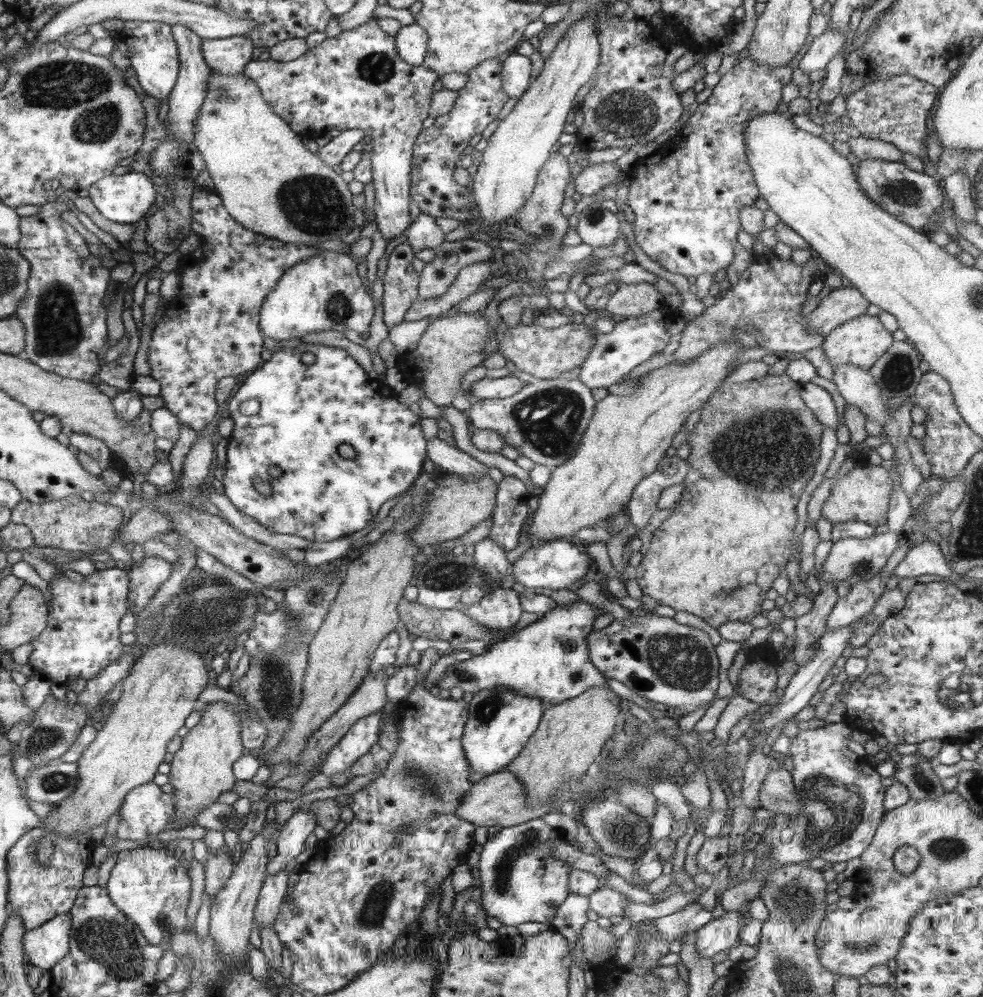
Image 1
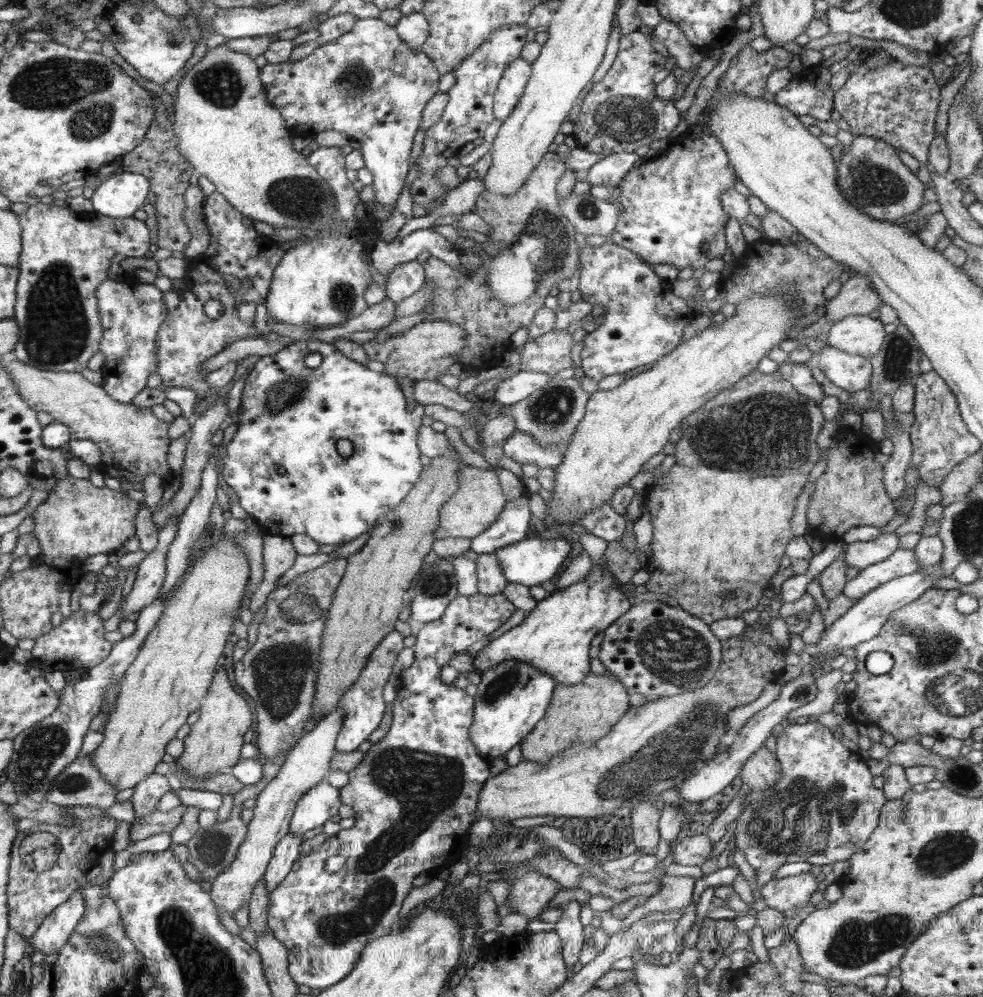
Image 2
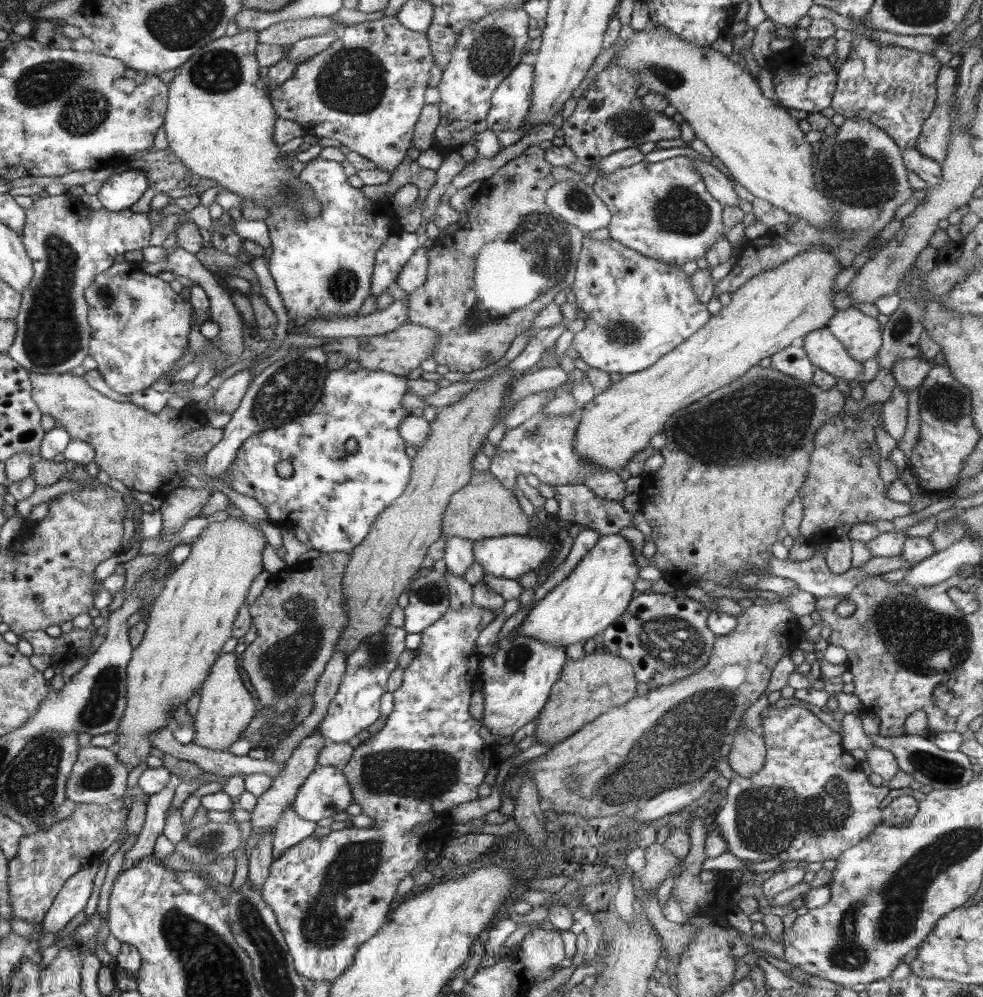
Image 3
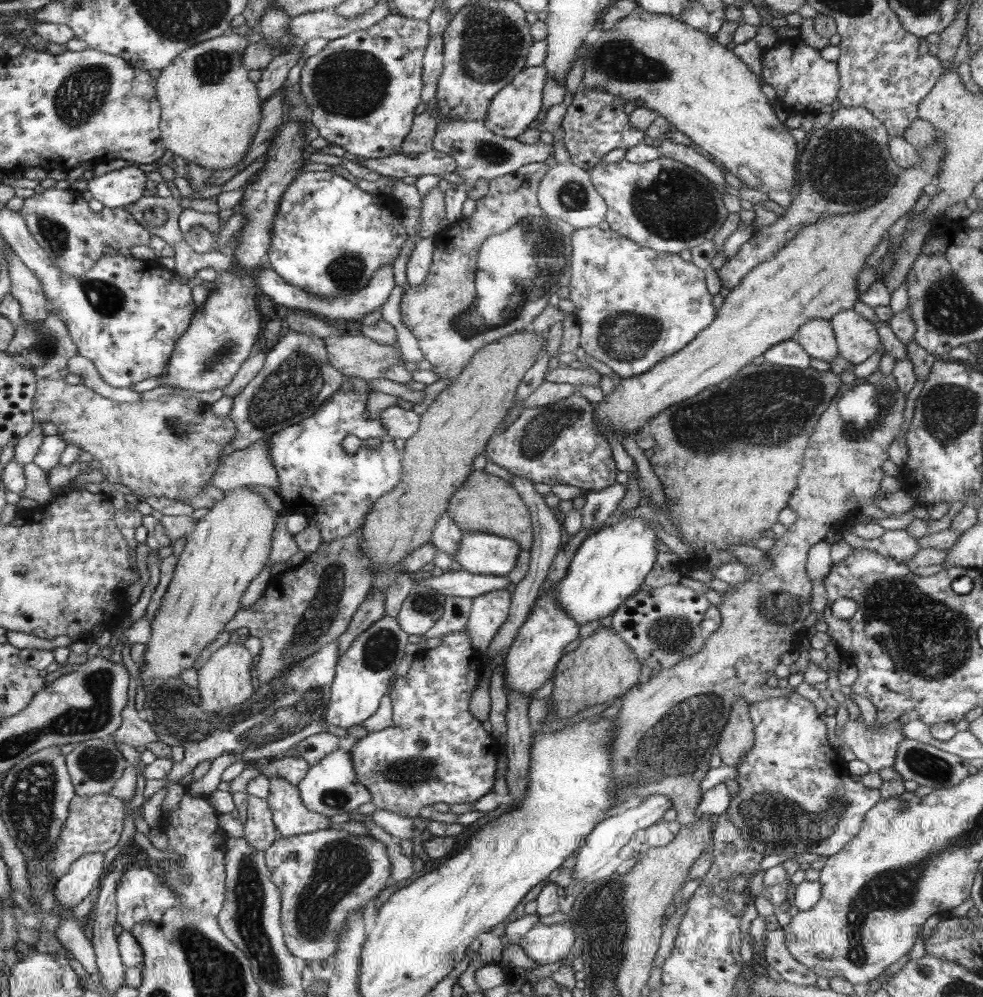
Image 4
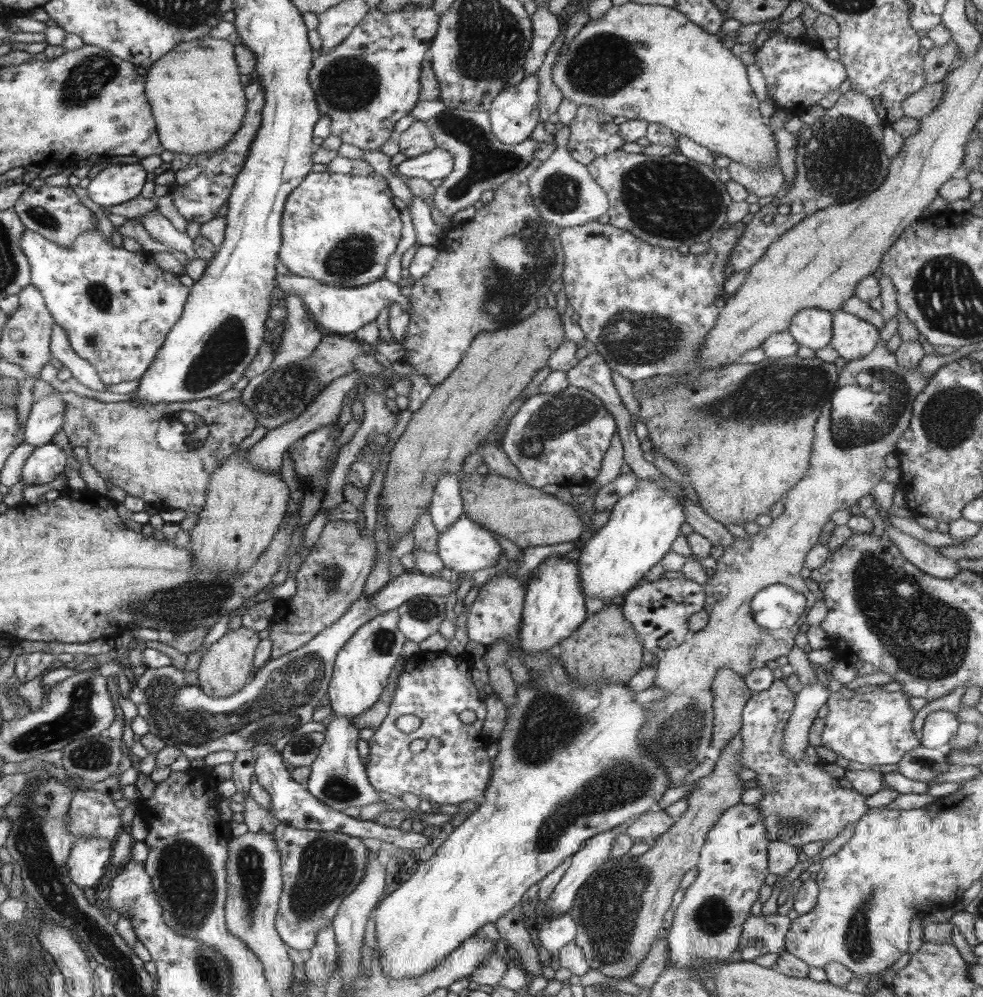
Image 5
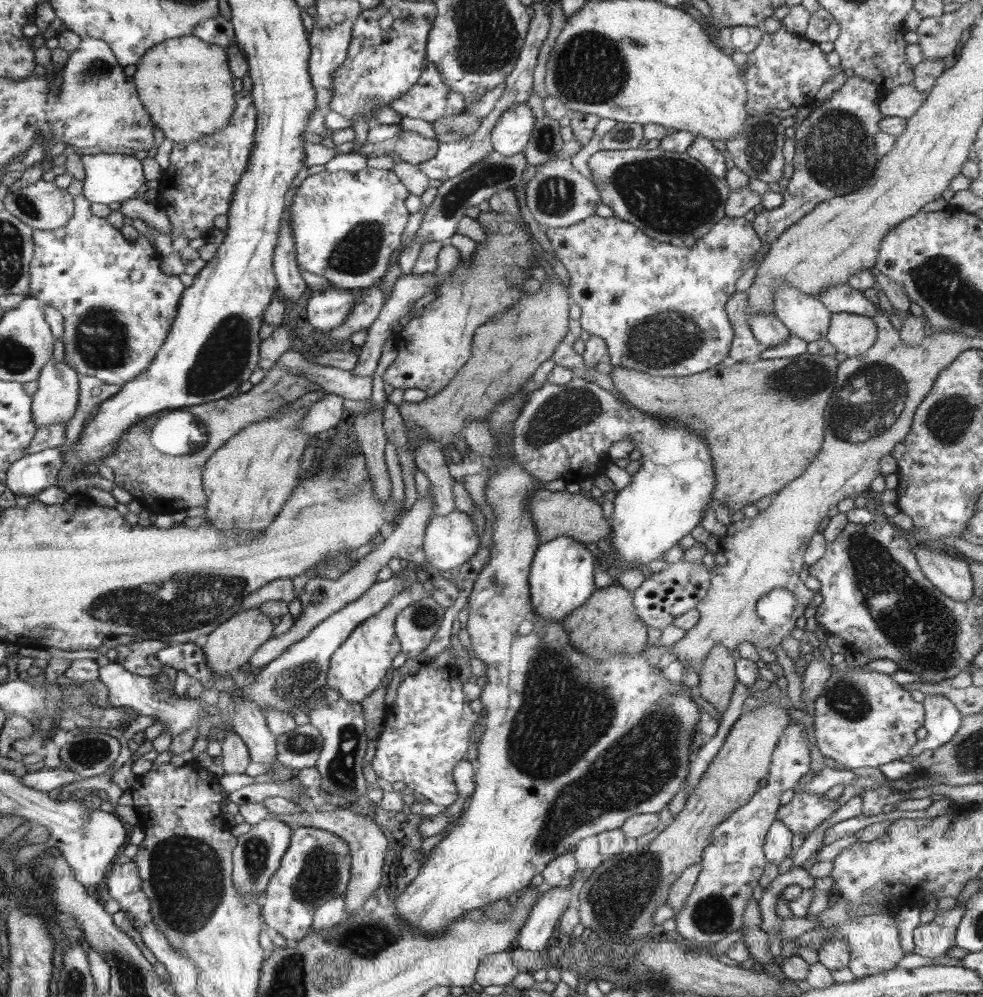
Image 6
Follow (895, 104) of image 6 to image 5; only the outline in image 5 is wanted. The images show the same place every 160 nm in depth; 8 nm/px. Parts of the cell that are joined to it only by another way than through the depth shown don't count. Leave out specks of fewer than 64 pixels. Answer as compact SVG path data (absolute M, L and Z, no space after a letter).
M944 79L940 82L927 84L918 92L912 93L902 102L904 117L922 119L922 116L932 113L942 103L945 91Z

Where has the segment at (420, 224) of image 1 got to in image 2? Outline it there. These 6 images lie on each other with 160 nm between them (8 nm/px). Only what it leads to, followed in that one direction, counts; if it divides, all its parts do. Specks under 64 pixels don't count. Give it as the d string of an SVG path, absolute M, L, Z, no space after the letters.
M431 228L416 230L402 240L396 238L390 243L378 239L373 246L369 256L378 272L384 276L395 266L416 260L422 252L429 252L450 266L457 266L458 270L464 268L459 260L461 254L456 252L455 245Z

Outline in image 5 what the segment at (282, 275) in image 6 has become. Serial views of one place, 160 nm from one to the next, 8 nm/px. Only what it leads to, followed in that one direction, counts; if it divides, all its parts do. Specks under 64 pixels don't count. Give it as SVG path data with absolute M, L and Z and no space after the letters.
M286 294L285 299L288 316L285 318L285 329L281 335L278 352L275 352L270 368L251 378L239 396L241 402L248 403L256 411L257 423L268 431L296 420L326 389L326 386L318 384L317 378L311 372L313 368L309 361L325 332L310 317L299 296Z

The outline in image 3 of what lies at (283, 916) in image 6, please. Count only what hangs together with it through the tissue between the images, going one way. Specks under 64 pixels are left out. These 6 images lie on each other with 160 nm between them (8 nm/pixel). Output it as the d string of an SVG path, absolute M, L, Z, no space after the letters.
M473 604L472 606L466 606L466 608L460 608L460 610L449 610L441 621L436 622L436 624L430 626L429 629L420 633L422 638L420 646L418 646L416 650L416 658L412 660L408 668L404 669L402 684L393 692L394 706L392 712L387 717L385 727L382 728L376 736L372 736L358 745L358 747L354 749L354 754L348 761L348 764L342 767L342 771L351 790L351 802L361 806L362 814L370 816L370 818L374 820L374 826L367 828L344 827L342 830L337 831L327 838L319 837L316 839L310 836L306 840L291 846L283 856L279 856L279 859L270 865L268 878L261 888L261 894L265 901L268 902L268 905L275 911L277 922L285 935L285 942L289 947L290 953L293 955L297 973L301 974L304 978L310 978L310 980L314 981L333 981L353 964L353 958L356 956L360 946L364 945L366 941L369 941L376 933L380 932L381 928L384 928L384 926L388 924L388 914L390 914L390 910L392 910L392 900L394 900L394 896L396 896L396 886L400 884L403 878L410 875L410 872L418 866L420 860L425 860L428 863L426 852L420 850L420 848L422 848L422 838L428 838L428 836L422 836L421 833L424 832L424 830L420 830L418 826L422 826L422 824L433 825L433 823L436 823L436 820L440 820L440 814L446 814L451 808L463 802L470 802L478 798L478 786L484 782L486 770L496 762L497 755L493 752L490 755L484 756L486 742L484 742L482 736L478 734L478 730L483 728L482 724L480 724L476 718L472 718L470 712L468 712L468 708L470 708L470 696L472 696L472 690L470 690L470 688L474 686L476 680L481 682L479 664L482 656L476 654L472 648L474 648L476 636L485 630L495 618L496 614L494 614L494 612L484 610L484 608Z

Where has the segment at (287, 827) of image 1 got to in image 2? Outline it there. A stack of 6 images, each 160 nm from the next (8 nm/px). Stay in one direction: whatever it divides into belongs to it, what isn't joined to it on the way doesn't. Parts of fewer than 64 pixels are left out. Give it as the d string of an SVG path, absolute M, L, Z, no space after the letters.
M326 778L298 801L290 831L303 835L312 828L323 826L326 820L338 815L341 804L339 789L330 785Z

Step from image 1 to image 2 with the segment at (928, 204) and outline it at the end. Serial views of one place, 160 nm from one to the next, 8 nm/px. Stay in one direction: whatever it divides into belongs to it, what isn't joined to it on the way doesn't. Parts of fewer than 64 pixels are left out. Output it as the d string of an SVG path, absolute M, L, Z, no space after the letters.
M854 136L852 145L843 146L840 160L835 164L842 196L876 220L898 224L904 216L916 212L925 204L926 185L898 159L898 150L882 140Z

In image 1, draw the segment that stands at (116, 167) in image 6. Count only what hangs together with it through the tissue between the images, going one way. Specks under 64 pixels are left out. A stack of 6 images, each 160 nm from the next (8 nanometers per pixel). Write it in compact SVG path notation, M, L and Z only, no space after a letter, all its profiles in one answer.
M129 171L122 176L112 174L103 177L101 181L90 186L85 194L92 200L102 216L108 218L108 220L120 224L134 225L140 222L144 218L144 214L152 208L152 202L156 200L156 186L154 186L154 182L149 175Z

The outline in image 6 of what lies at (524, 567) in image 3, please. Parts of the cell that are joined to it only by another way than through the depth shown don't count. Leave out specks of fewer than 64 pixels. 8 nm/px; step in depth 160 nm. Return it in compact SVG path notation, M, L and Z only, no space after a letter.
M461 511L451 512L448 516L432 516L425 528L424 552L430 569L449 572L452 568L460 568L464 562L468 562L480 548L477 526L472 524L470 515Z

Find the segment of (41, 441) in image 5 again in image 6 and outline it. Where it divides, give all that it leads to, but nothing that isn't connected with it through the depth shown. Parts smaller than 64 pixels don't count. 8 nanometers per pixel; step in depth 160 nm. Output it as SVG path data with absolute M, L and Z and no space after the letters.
M54 358L41 370L36 382L36 392L32 398L32 413L37 428L47 424L58 424L69 421L76 412L79 403L79 373L70 368L65 361L58 362Z

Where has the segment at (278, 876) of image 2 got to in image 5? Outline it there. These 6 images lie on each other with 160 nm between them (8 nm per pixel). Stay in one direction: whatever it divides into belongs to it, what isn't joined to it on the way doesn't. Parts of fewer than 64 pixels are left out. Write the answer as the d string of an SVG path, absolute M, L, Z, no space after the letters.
M259 742L253 747L256 754L256 775L258 784L264 787L264 790L270 794L269 813L278 820L278 824L282 823L292 828L320 831L336 831L355 836L359 839L375 842L391 842L398 846L402 852L415 853L428 844L430 838L426 836L426 832L419 831L418 827L404 832L399 827L386 827L374 821L360 820L359 818L350 817L342 812L338 812L323 802L320 802L315 796L312 796L306 790L305 785L296 782L291 777L291 767L286 764L282 755L273 747L272 742Z

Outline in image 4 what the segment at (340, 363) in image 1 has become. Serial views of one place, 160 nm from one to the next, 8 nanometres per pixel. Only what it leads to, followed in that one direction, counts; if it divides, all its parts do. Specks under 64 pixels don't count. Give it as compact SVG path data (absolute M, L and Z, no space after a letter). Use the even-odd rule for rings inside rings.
M370 389L364 393L356 392L356 390L338 390L326 399L312 416L265 438L271 463L278 471L277 494L285 503L286 510L297 510L304 514L309 522L317 524L320 528L321 543L332 542L342 536L350 536L361 528L373 504L397 488L400 470L404 470L404 462L400 462L404 459L400 458L400 450L394 446L394 440L388 434L384 423L380 418L372 418L367 411L370 392L372 392ZM350 434L362 440L376 438L380 442L372 447L362 445L350 456L341 445L342 440Z

